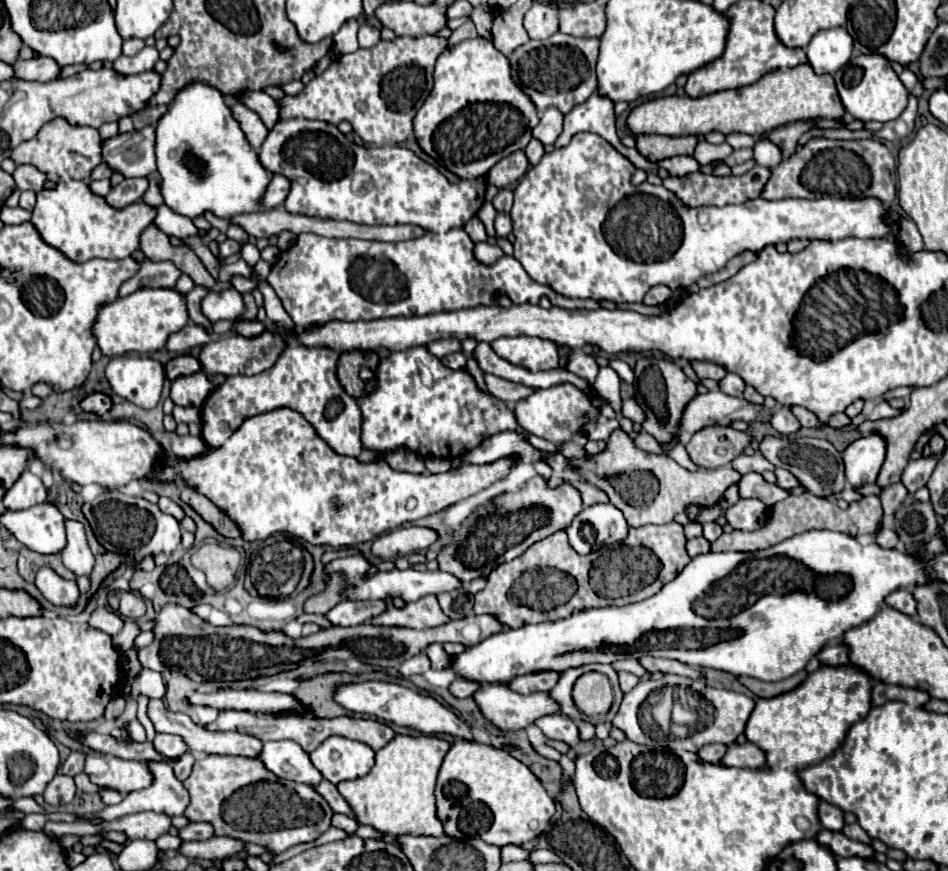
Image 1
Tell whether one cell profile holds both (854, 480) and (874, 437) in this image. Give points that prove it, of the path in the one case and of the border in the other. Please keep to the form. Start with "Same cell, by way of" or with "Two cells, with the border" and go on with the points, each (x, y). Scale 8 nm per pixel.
Same cell, by way of (862, 459)

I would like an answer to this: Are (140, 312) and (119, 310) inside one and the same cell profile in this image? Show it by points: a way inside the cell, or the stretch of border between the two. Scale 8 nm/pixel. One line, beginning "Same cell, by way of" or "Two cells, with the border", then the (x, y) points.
Same cell, by way of (130, 315)

